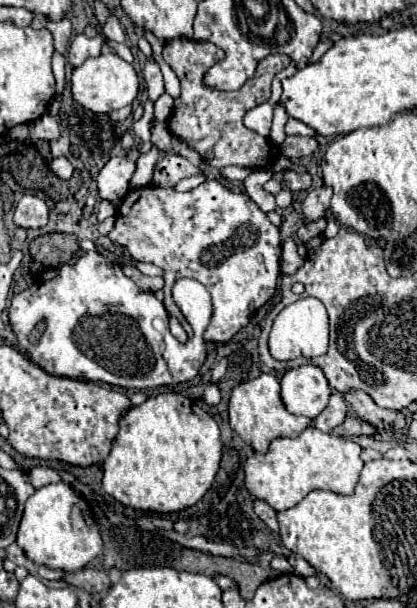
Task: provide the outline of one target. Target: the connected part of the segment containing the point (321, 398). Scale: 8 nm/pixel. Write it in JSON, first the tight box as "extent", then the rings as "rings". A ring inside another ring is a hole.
{"extent":[281,365,329,419],"rings":[[[315,365],[289,369],[281,379],[281,399],[289,413],[315,419],[329,401],[329,383]]]}

